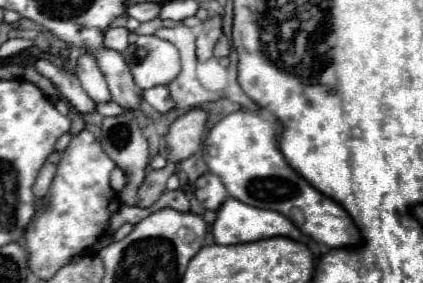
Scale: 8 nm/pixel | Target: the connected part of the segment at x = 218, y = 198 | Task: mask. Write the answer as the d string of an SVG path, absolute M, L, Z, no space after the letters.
M211 172L199 176L193 182L193 186L195 186L195 196L205 210L217 210L223 204L223 200L227 198L227 190L225 190L223 182L219 180L219 176L215 176Z

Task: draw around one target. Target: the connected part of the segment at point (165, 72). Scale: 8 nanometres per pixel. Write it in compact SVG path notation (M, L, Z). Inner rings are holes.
M139 36L135 44L127 46L123 58L141 90L167 86L179 74L177 48L157 36Z

